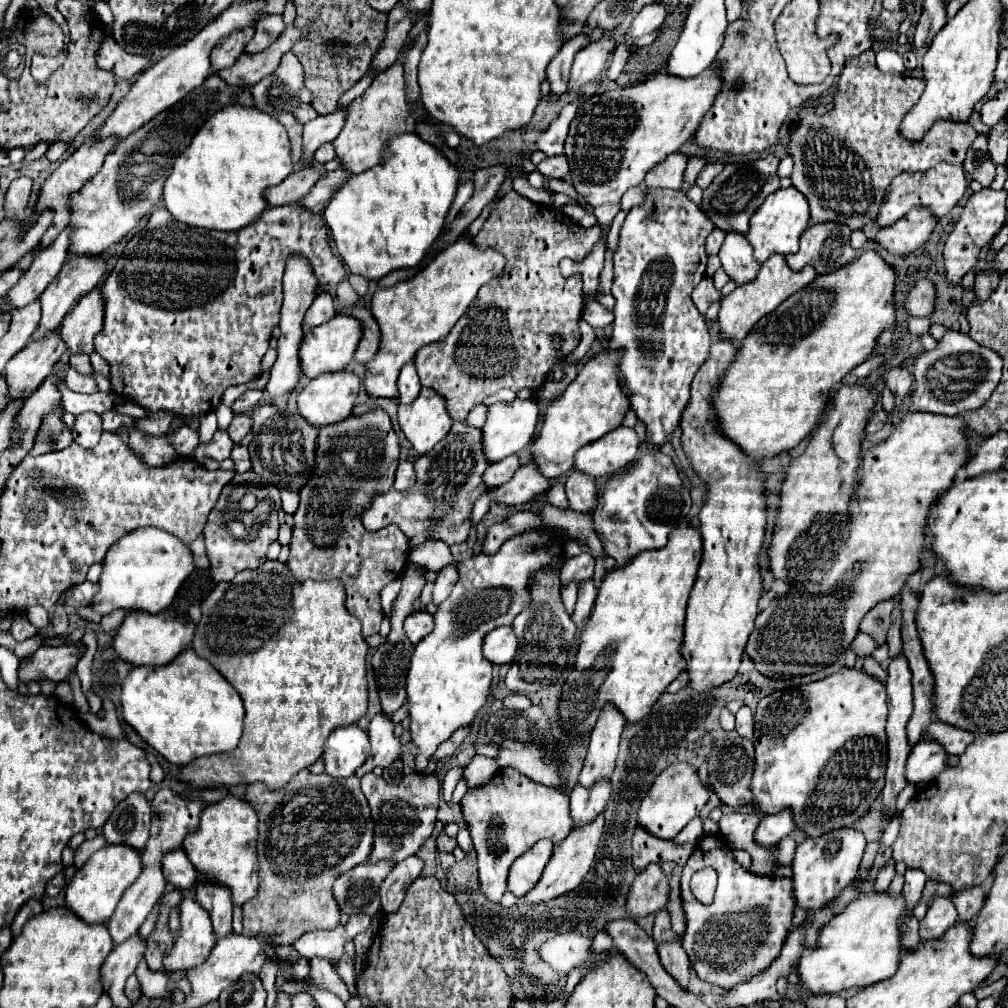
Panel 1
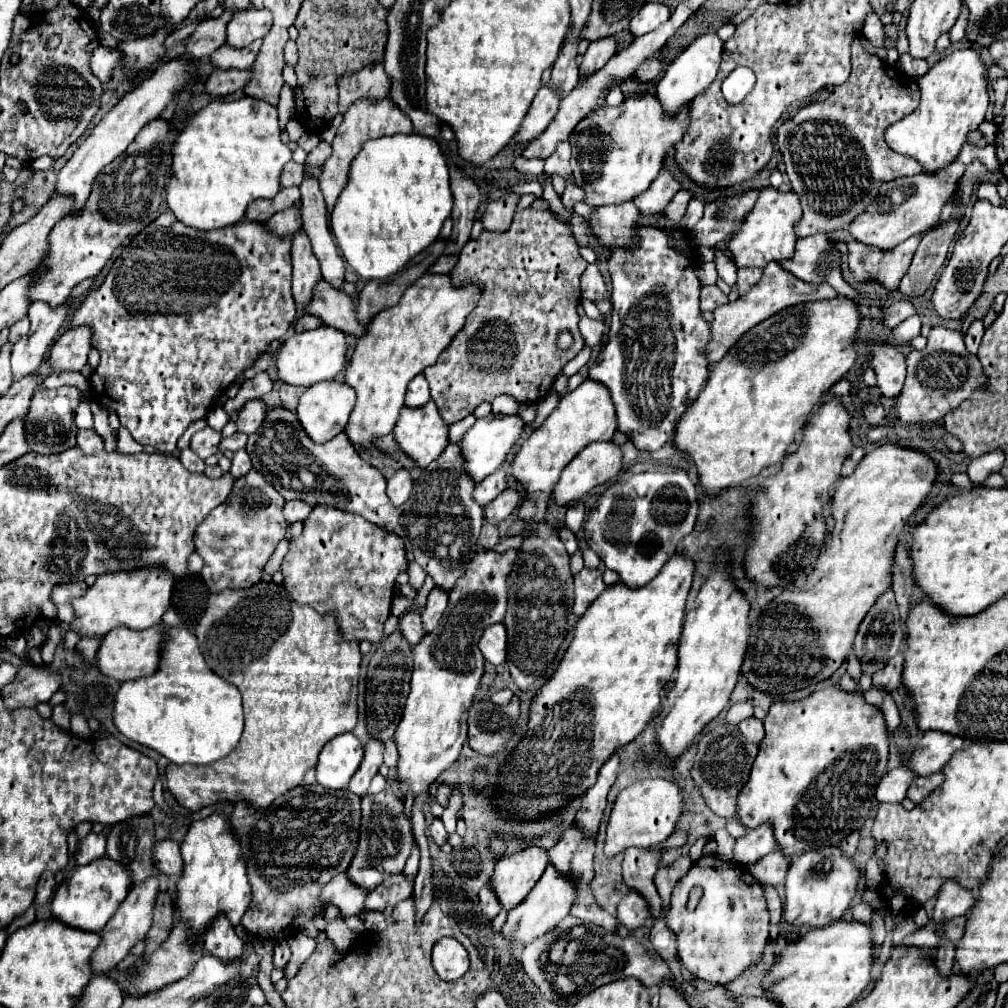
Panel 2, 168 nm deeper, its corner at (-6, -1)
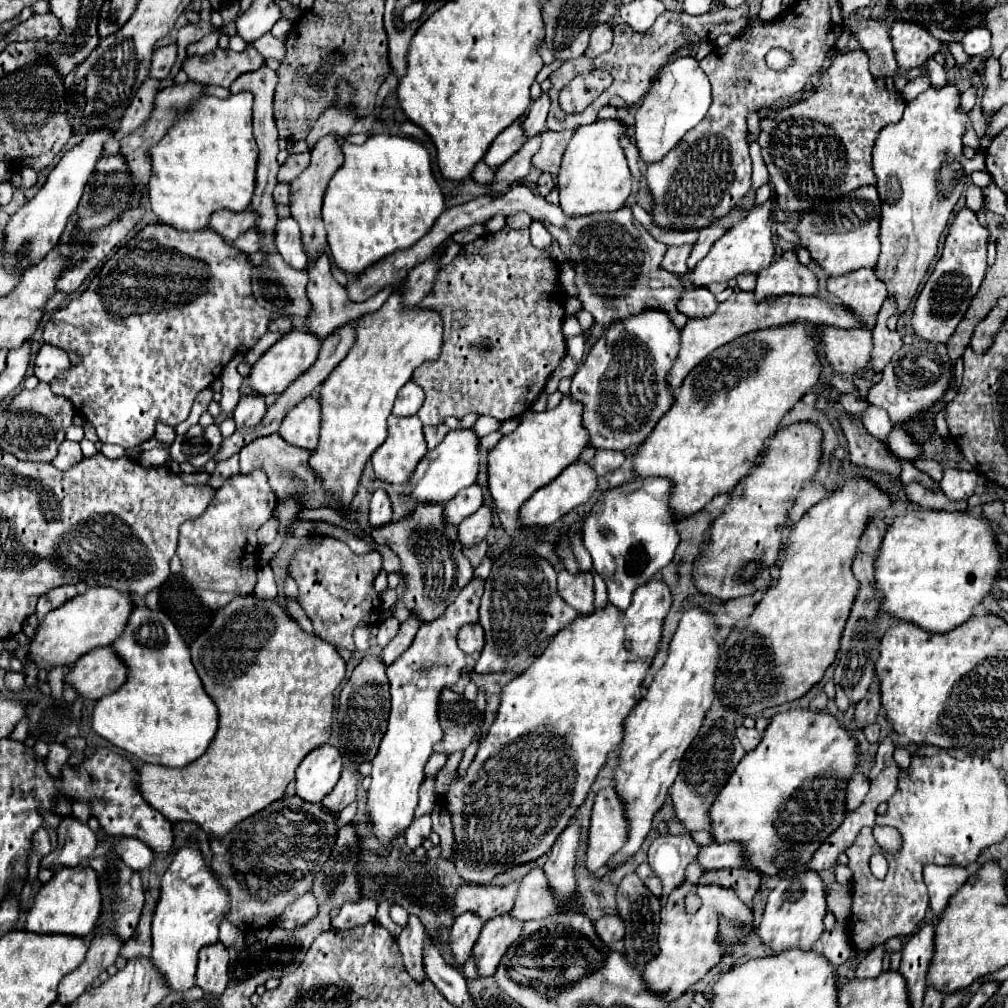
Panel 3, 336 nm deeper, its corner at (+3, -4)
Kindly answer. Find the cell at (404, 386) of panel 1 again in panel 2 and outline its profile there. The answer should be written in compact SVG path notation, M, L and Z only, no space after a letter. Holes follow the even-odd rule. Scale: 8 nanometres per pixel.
M420 373L416 375L410 385L408 385L408 393L406 393L406 405L408 407L422 407L430 401L430 389L428 389L428 381L426 377Z

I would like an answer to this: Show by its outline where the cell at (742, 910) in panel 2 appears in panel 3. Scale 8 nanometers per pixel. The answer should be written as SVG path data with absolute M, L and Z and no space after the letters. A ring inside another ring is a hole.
M681 884L675 888L667 904L661 910L661 926L659 926L659 944L661 952L655 960L651 960L643 968L643 982L645 988L657 994L665 994L663 998L667 1002L679 998L689 986L697 984L711 968L715 968L721 958L723 950L717 942L717 918L725 916L737 922L751 922L753 912L745 908L745 904L737 898L733 890L725 890L721 886L693 886L693 884ZM697 894L701 898L701 908L695 914L685 912L685 896Z

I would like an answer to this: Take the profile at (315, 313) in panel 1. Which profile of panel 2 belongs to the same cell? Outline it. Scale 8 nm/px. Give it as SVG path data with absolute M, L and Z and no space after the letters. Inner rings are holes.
M306 315L306 317L300 317L300 319L296 321L296 331L308 331L308 329L316 329L316 327L320 327L320 325L322 325L322 321L320 321L318 317Z

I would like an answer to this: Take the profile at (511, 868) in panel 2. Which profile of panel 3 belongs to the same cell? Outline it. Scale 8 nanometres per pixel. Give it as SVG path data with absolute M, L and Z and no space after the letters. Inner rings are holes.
M513 882L509 886L497 888L497 886L473 886L473 884L461 884L455 890L453 896L453 918L473 912L481 920L491 920L495 916L503 916L513 908L513 896L517 894L519 882Z

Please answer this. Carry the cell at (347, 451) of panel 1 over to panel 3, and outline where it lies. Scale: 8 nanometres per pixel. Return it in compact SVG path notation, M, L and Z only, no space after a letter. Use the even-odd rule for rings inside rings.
M331 536L311 538L309 542L311 544L297 550L289 572L299 586L299 604L313 622L319 638L353 652L353 630L357 626L377 624L381 614L381 598L373 590L373 576L381 570L381 554L369 552L365 556L357 556L345 542Z

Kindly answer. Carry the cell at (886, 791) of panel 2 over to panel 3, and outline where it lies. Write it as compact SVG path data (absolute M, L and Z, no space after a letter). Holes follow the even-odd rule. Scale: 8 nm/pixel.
M855 774L855 776L849 780L849 784L847 784L845 812L855 810L855 808L863 802L863 798L865 798L867 792L869 792L869 778L865 778L863 774Z

